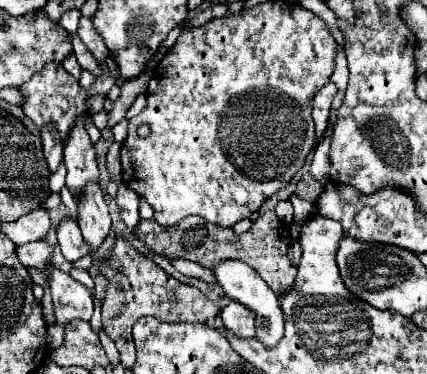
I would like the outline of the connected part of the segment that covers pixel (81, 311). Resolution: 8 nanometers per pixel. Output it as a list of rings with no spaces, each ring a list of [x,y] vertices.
[[[48,265],[48,277],[50,277],[50,293],[54,301],[54,313],[56,313],[56,325],[48,325],[46,341],[50,349],[60,347],[64,341],[64,327],[74,321],[90,321],[94,303],[92,293],[82,283],[74,281],[68,273],[56,269],[54,265]]]

